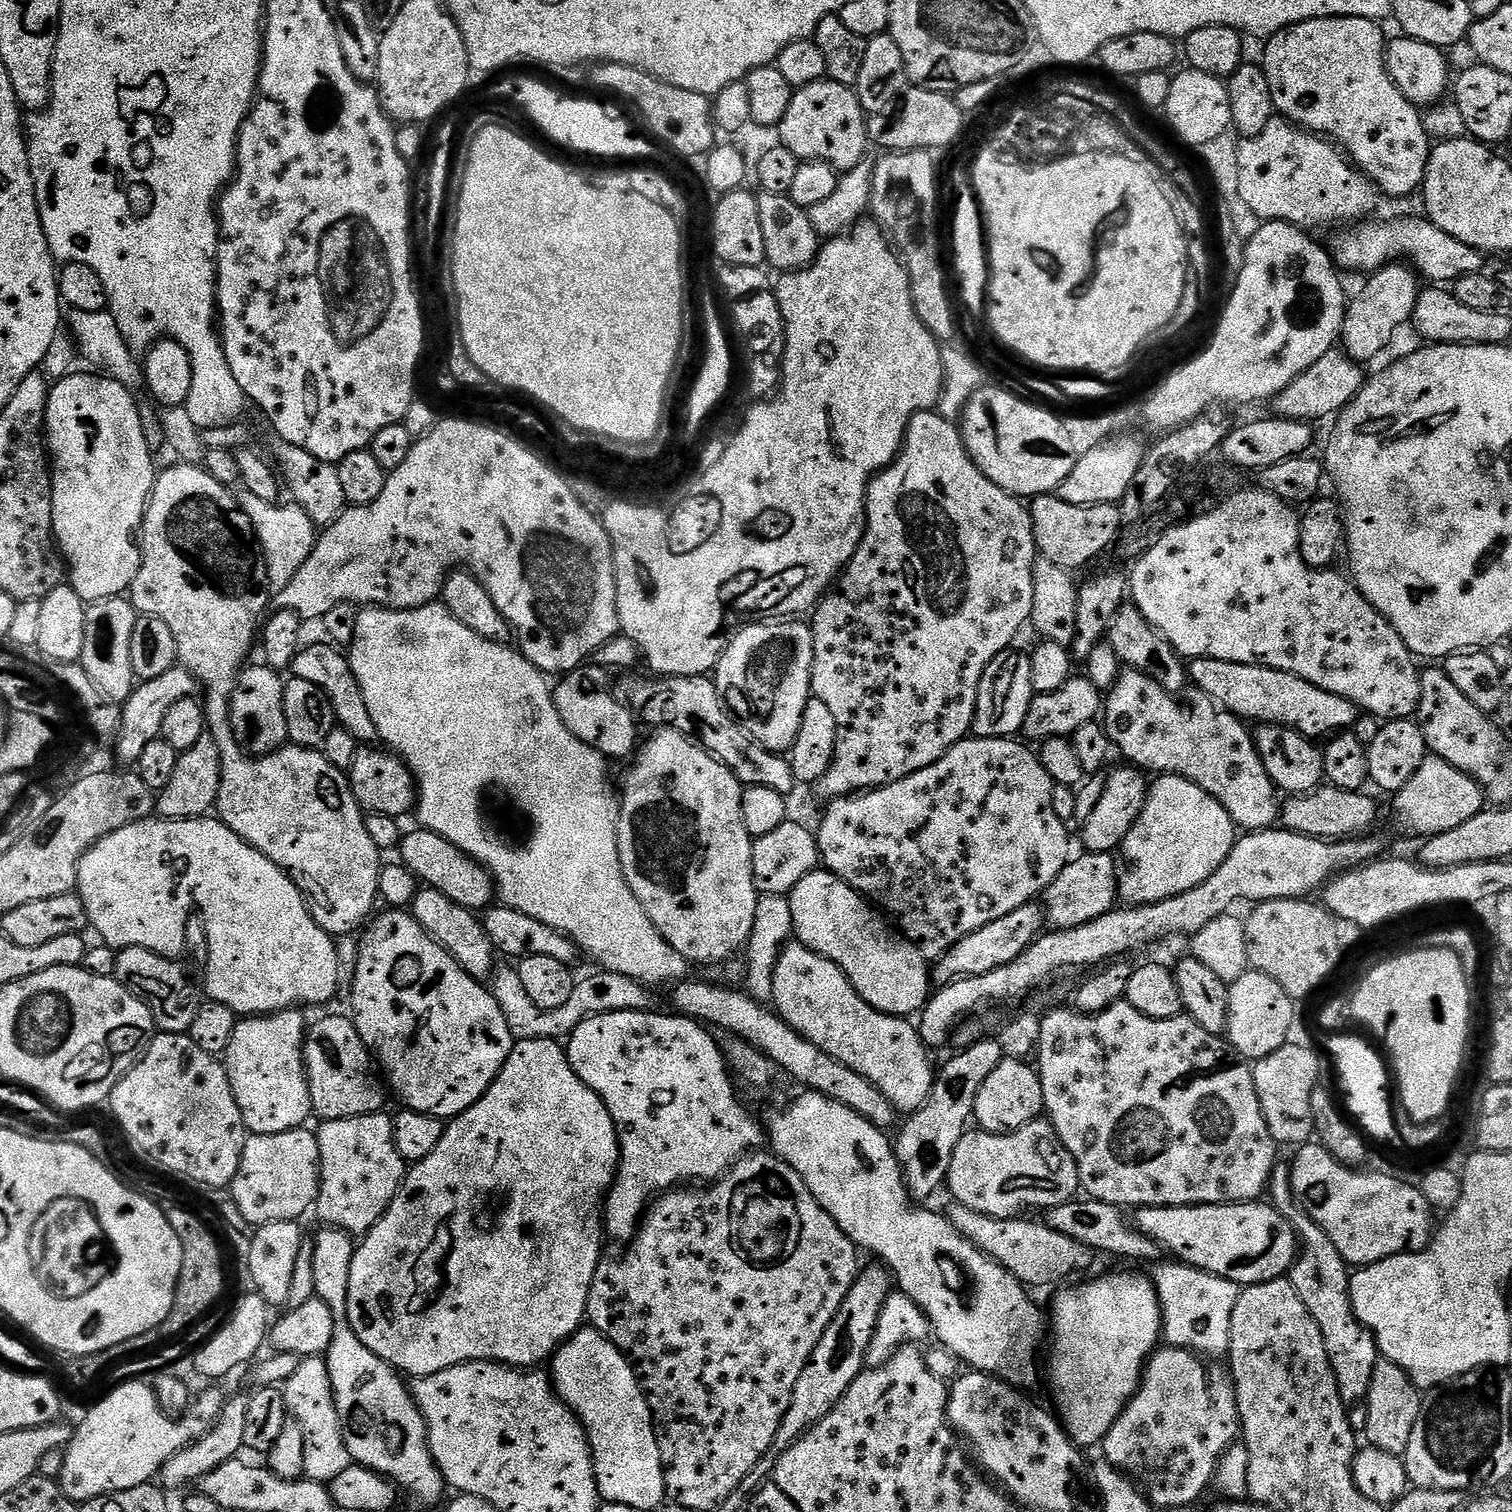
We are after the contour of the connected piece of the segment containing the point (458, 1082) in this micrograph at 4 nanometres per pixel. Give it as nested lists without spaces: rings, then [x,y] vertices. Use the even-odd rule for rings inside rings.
[[[384,910],[384,913],[381,914],[380,917],[377,915],[375,919],[371,921],[367,925],[366,931],[363,933],[362,939],[359,941],[360,945],[360,953],[358,954],[358,964],[356,966],[356,977],[354,978],[354,982],[352,983],[352,991],[350,993],[350,999],[352,999],[352,1012],[351,1015],[354,1017],[356,1022],[356,1029],[358,1030],[358,1034],[362,1034],[362,1042],[367,1046],[369,1052],[372,1053],[375,1063],[379,1065],[379,1067],[382,1069],[384,1067],[383,1075],[386,1077],[388,1075],[387,1083],[390,1085],[392,1083],[392,1088],[394,1091],[397,1092],[398,1095],[400,1095],[400,1100],[405,1109],[414,1111],[414,1112],[425,1112],[426,1114],[430,1114],[431,1116],[439,1116],[441,1118],[455,1118],[463,1114],[470,1106],[474,1106],[481,1100],[484,1096],[484,1091],[491,1086],[496,1081],[496,1076],[498,1075],[501,1070],[504,1068],[504,1063],[506,1062],[506,1058],[508,1055],[512,1052],[512,1046],[514,1043],[514,1037],[512,1035],[512,1031],[510,1030],[510,1026],[506,1022],[506,1018],[502,1014],[502,1006],[498,1006],[498,1002],[495,998],[492,997],[491,991],[481,981],[476,980],[473,976],[470,974],[466,974],[466,970],[462,970],[462,966],[458,966],[458,962],[456,959],[448,953],[446,949],[444,949],[439,940],[436,940],[427,932],[426,930],[422,930],[422,926],[414,917],[412,917],[411,911],[408,910]]]

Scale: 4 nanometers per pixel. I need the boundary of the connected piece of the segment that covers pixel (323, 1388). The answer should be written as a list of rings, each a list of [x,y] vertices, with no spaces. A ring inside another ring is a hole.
[[[306,1356],[300,1365],[290,1374],[290,1378],[282,1385],[284,1407],[287,1415],[302,1426],[302,1438],[306,1438],[306,1466],[304,1476],[310,1480],[331,1482],[346,1470],[346,1466],[353,1463],[352,1456],[346,1450],[343,1442],[343,1430],[340,1429],[338,1410],[335,1409],[335,1398],[332,1395],[331,1382],[328,1380],[327,1362],[324,1356]]]

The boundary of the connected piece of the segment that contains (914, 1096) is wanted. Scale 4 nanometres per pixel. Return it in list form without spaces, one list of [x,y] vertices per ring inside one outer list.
[[[788,942],[780,949],[780,956],[777,958],[777,964],[773,970],[773,992],[771,1003],[774,1005],[775,1011],[783,1020],[787,1022],[795,1032],[799,1032],[805,1040],[810,1041],[814,1046],[818,1046],[820,1052],[825,1052],[830,1058],[834,1058],[840,1064],[850,1066],[850,1070],[854,1070],[858,1074],[862,1074],[862,1078],[866,1078],[872,1085],[882,1092],[884,1097],[891,1102],[893,1109],[897,1113],[911,1114],[917,1112],[921,1106],[928,1100],[928,1095],[932,1089],[932,1081],[934,1079],[934,1064],[932,1068],[932,1060],[930,1049],[924,1043],[920,1036],[920,1029],[911,1019],[902,1016],[887,1016],[886,1013],[880,1012],[874,1006],[867,1004],[863,998],[854,990],[854,986],[846,978],[846,974],[834,962],[830,962],[824,956],[819,956],[814,950],[810,950],[806,945],[799,942]]]

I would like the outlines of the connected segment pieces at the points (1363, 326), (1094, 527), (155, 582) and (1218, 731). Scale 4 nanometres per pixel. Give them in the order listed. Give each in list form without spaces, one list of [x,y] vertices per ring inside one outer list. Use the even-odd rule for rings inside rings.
[[[1389,262],[1383,268],[1377,268],[1365,280],[1368,281],[1364,289],[1347,301],[1344,324],[1338,337],[1342,351],[1361,366],[1367,365],[1367,360],[1382,355],[1388,343],[1395,338],[1396,331],[1411,321],[1416,299],[1422,291],[1421,285],[1416,285],[1417,273],[1404,262]]]
[[[1049,494],[1035,497],[1031,501],[1030,511],[1037,553],[1067,570],[1080,568],[1095,556],[1102,555],[1112,543],[1112,547],[1117,543],[1122,532],[1119,510],[1114,504],[1078,506],[1061,500],[1059,495]]]
[[[181,462],[175,468],[160,472],[157,475],[156,485],[152,488],[152,495],[148,497],[148,507],[144,510],[142,539],[139,541],[140,569],[132,583],[130,599],[133,606],[136,607],[137,613],[153,616],[154,618],[162,618],[162,622],[166,622],[166,626],[170,626],[170,634],[174,634],[174,642],[176,643],[177,661],[196,679],[197,685],[202,689],[206,732],[207,735],[214,738],[214,742],[218,746],[218,754],[222,758],[222,782],[220,783],[215,806],[218,819],[230,830],[234,830],[234,834],[238,834],[238,838],[242,838],[250,846],[254,846],[254,850],[266,854],[266,858],[270,858],[270,862],[274,862],[282,871],[287,872],[288,877],[296,883],[296,889],[304,895],[308,913],[314,918],[314,922],[318,922],[318,926],[322,926],[322,930],[326,930],[334,938],[350,936],[359,933],[365,927],[366,921],[373,915],[372,907],[378,904],[380,895],[378,878],[380,877],[382,867],[382,859],[380,860],[382,850],[378,846],[374,846],[374,838],[370,838],[370,830],[366,830],[365,813],[362,811],[360,803],[357,802],[356,795],[352,793],[352,786],[348,782],[347,775],[336,769],[324,757],[323,751],[314,748],[285,746],[276,752],[270,753],[269,756],[249,756],[247,752],[243,752],[238,746],[230,726],[230,706],[232,705],[236,679],[240,677],[241,671],[245,667],[246,661],[244,659],[247,658],[248,651],[252,648],[252,639],[255,636],[257,639],[258,629],[261,627],[262,617],[265,615],[264,607],[267,606],[268,597],[270,597],[270,592],[266,587],[267,570],[264,565],[264,554],[261,552],[256,532],[252,529],[250,518],[240,509],[237,497],[234,495],[234,492],[232,496],[232,492],[233,489],[229,485],[214,482],[214,478],[210,478],[210,474],[205,472],[203,467],[194,464]]]
[[[1121,671],[1114,686],[1107,689],[1102,723],[1115,751],[1117,748],[1129,765],[1193,780],[1228,811],[1237,829],[1251,834],[1277,823],[1282,804],[1276,801],[1278,789],[1266,774],[1253,733],[1244,729],[1245,721],[1224,711],[1199,688],[1192,686],[1176,695],[1162,690],[1146,674]]]

